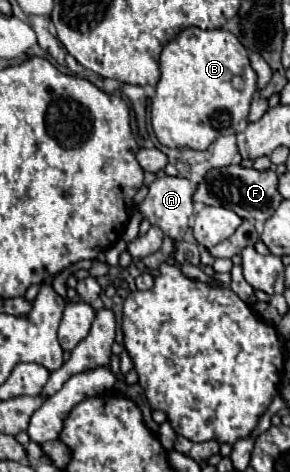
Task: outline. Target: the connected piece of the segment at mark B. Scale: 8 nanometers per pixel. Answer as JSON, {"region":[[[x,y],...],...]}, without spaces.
{"region":[[[188,27],[174,37],[160,55],[162,77],[156,85],[156,95],[152,97],[152,129],[158,141],[166,147],[188,147],[204,151],[212,141],[222,135],[238,133],[240,123],[248,117],[252,97],[256,93],[256,73],[248,61],[248,51],[240,39],[226,29],[204,31],[198,27]]]}

